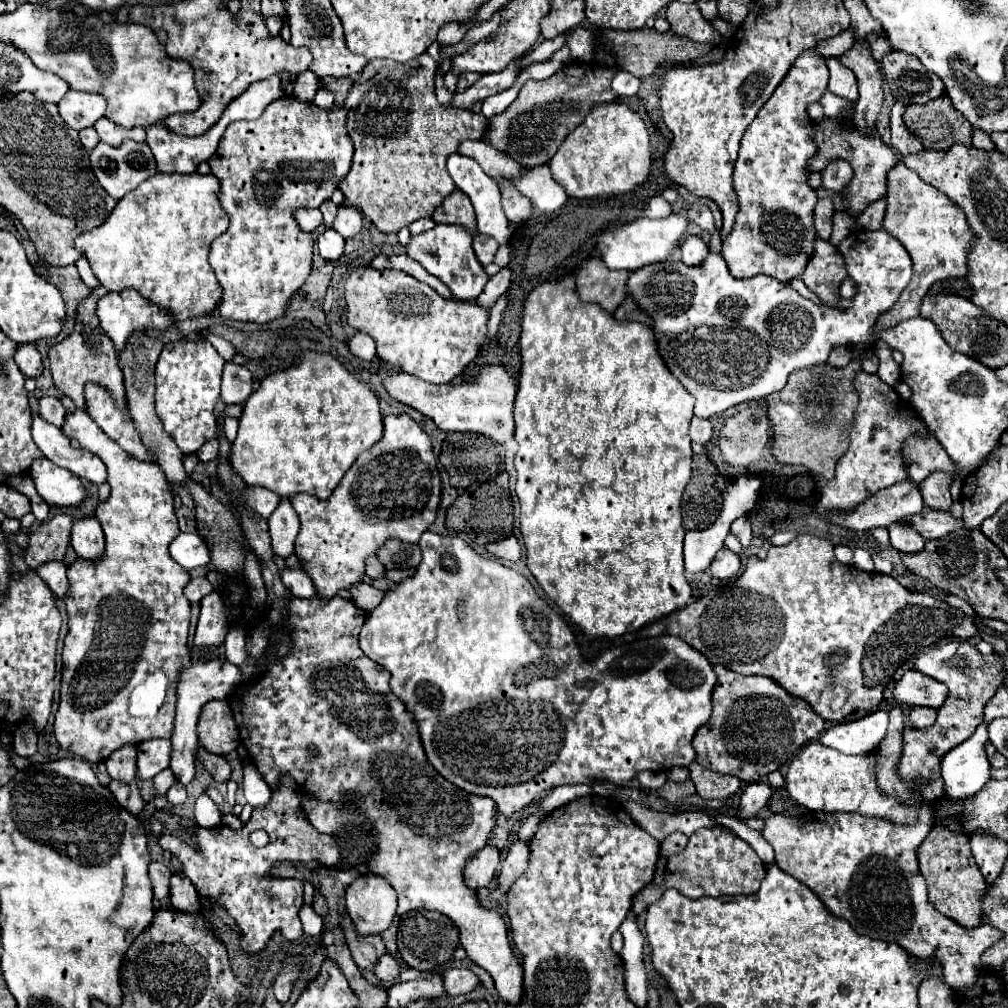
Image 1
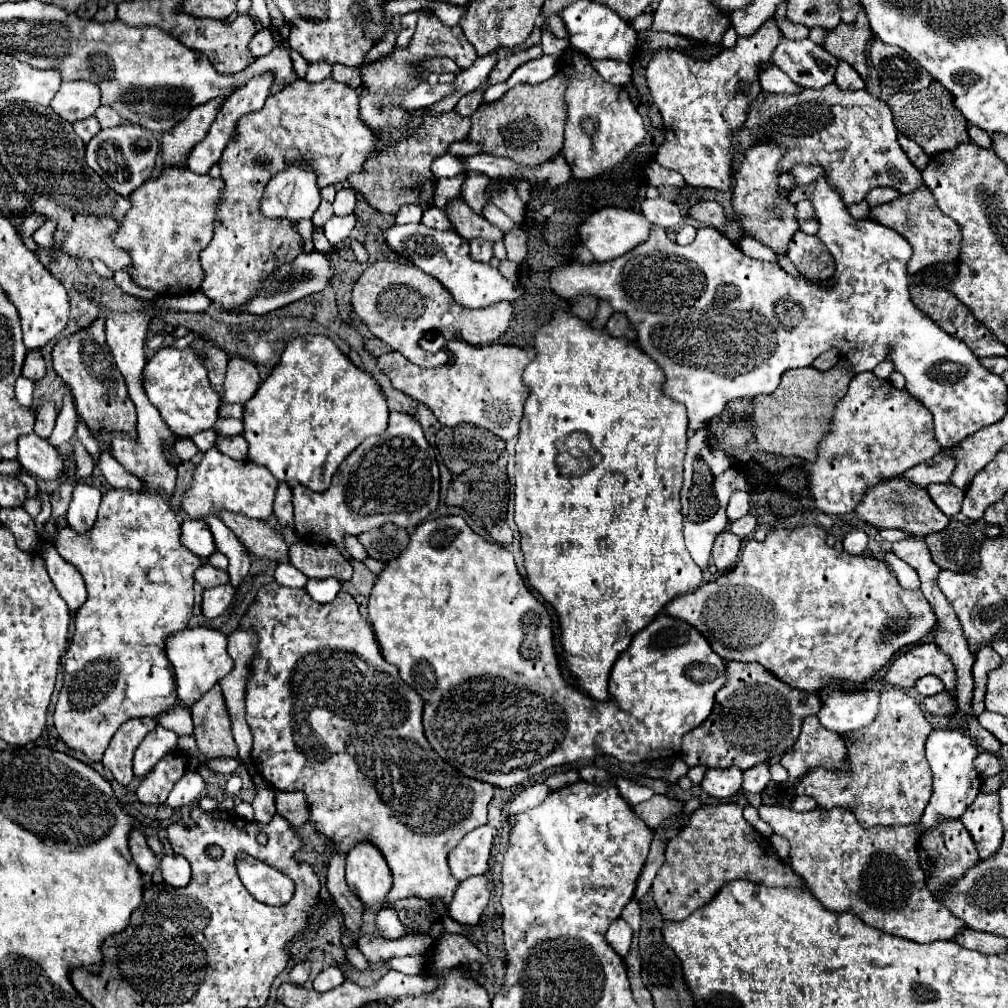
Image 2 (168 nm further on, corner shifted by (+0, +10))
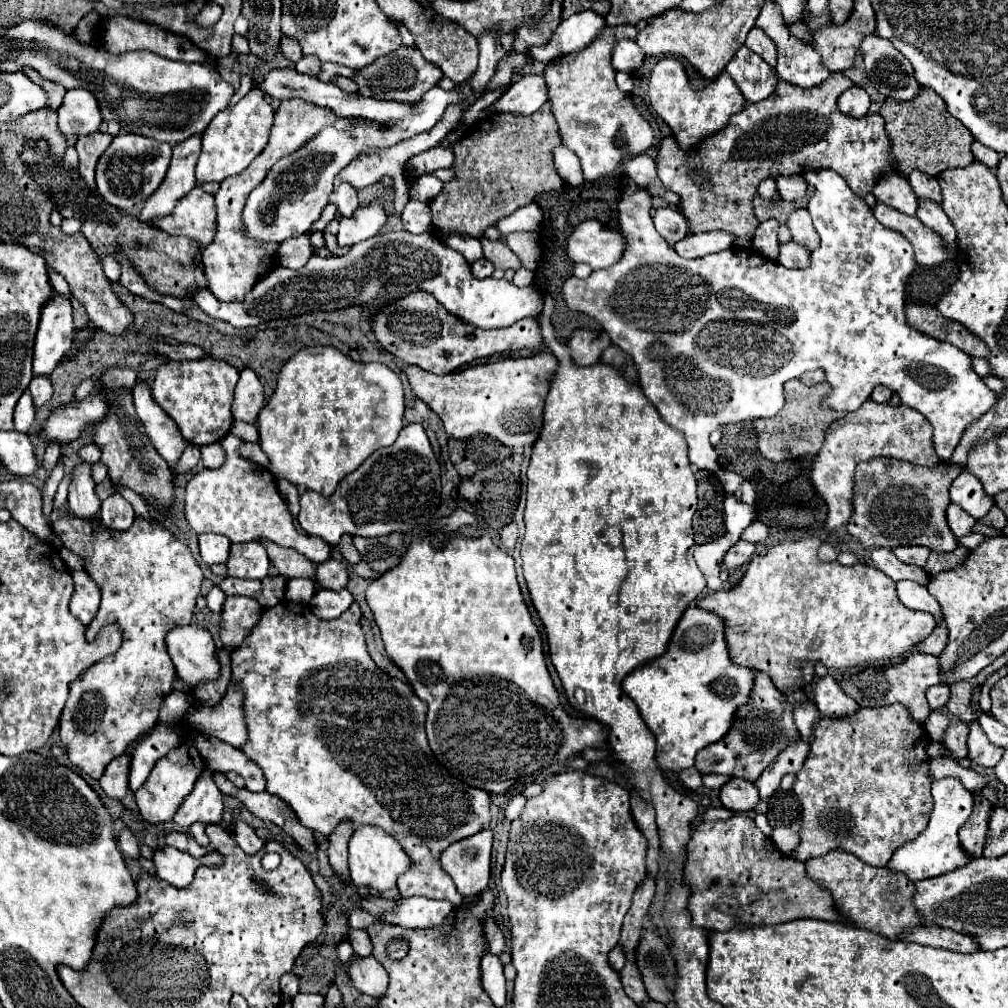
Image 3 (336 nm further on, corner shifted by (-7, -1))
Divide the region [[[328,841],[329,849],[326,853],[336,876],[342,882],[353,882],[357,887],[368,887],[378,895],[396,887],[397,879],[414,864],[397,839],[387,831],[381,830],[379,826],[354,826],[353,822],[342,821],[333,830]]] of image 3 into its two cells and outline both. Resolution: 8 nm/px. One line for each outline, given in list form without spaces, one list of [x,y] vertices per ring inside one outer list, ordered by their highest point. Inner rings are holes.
[[[342,821],[328,838],[329,849],[327,849],[326,853],[329,856],[329,863],[336,876],[338,876],[342,882],[350,882],[348,844],[355,829],[356,826],[354,826],[353,822]]]
[[[371,824],[356,826],[355,832],[348,844],[348,865],[350,882],[357,887],[368,887],[373,893],[378,895],[384,891],[391,891],[396,887],[397,879],[401,874],[414,864],[397,839],[393,838],[387,831],[381,830],[381,827]]]

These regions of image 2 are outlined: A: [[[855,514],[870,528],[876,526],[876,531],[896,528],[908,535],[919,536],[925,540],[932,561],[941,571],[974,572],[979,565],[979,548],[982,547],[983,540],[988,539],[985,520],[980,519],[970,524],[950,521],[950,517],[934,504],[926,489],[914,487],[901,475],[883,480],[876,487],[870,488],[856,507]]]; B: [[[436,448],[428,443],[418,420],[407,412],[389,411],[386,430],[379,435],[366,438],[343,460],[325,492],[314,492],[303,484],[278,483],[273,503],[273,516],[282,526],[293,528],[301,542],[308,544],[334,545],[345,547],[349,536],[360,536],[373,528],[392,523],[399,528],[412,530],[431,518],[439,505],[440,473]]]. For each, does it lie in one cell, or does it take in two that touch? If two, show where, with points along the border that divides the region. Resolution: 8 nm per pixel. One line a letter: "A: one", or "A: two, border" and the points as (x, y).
A: two, border (951, 521), (939, 531), (926, 534), (922, 538)
B: two, border (291, 486), (292, 507), (293, 527)

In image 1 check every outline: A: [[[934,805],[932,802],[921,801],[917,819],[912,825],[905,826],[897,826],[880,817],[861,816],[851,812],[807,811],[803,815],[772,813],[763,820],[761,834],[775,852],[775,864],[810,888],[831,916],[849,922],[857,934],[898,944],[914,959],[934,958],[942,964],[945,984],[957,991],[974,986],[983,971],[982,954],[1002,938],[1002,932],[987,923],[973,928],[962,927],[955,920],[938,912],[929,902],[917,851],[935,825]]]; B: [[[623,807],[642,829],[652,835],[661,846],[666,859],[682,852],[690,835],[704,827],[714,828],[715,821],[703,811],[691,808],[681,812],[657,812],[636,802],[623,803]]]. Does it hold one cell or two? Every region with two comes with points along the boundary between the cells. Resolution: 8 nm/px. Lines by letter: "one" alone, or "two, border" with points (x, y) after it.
A: one
B: two, border (688, 837), (681, 832), (674, 831), (660, 843)

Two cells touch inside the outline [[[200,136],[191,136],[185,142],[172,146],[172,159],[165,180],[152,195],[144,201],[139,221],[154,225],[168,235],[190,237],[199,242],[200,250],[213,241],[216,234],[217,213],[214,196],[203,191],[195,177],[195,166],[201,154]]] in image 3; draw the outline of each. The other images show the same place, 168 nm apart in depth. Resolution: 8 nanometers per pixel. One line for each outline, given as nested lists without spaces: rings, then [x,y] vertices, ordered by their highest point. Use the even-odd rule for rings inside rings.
[[[191,136],[185,142],[172,146],[172,159],[165,180],[152,195],[144,201],[139,221],[152,225],[155,218],[165,217],[173,212],[177,201],[198,185],[195,166],[201,154],[200,136]]]
[[[198,184],[177,201],[177,205],[173,208],[172,213],[165,215],[165,217],[155,218],[152,225],[157,227],[157,229],[161,229],[161,231],[165,231],[168,235],[190,237],[194,241],[199,242],[200,250],[202,251],[213,241],[216,234],[217,213],[214,196],[203,191]]]

